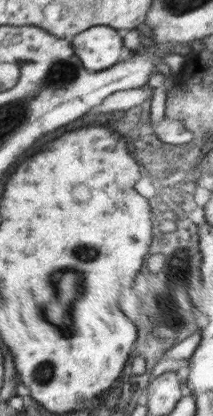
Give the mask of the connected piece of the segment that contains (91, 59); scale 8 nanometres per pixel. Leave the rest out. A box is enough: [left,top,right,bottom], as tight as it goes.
[71,25,124,72]

